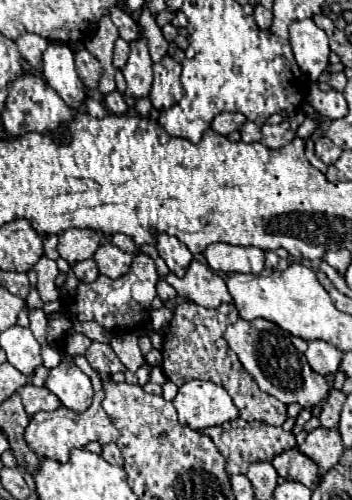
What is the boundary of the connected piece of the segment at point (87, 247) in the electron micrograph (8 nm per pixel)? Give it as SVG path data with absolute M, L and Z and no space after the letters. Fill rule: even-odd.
M67 229L59 235L57 251L63 259L69 261L69 265L77 261L91 259L97 251L101 239L93 229Z

